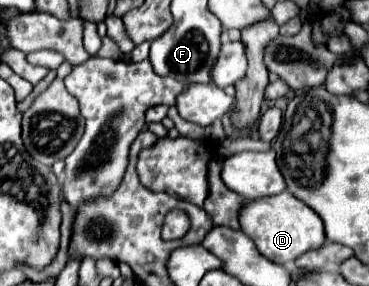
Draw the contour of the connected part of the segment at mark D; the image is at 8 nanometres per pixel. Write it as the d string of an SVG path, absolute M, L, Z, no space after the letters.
M282 191L272 197L246 201L238 211L238 221L240 221L240 229L256 243L256 249L266 259L278 265L294 261L310 247L320 247L326 239L322 219L316 213L312 213L312 209L306 203L300 203L288 191Z

